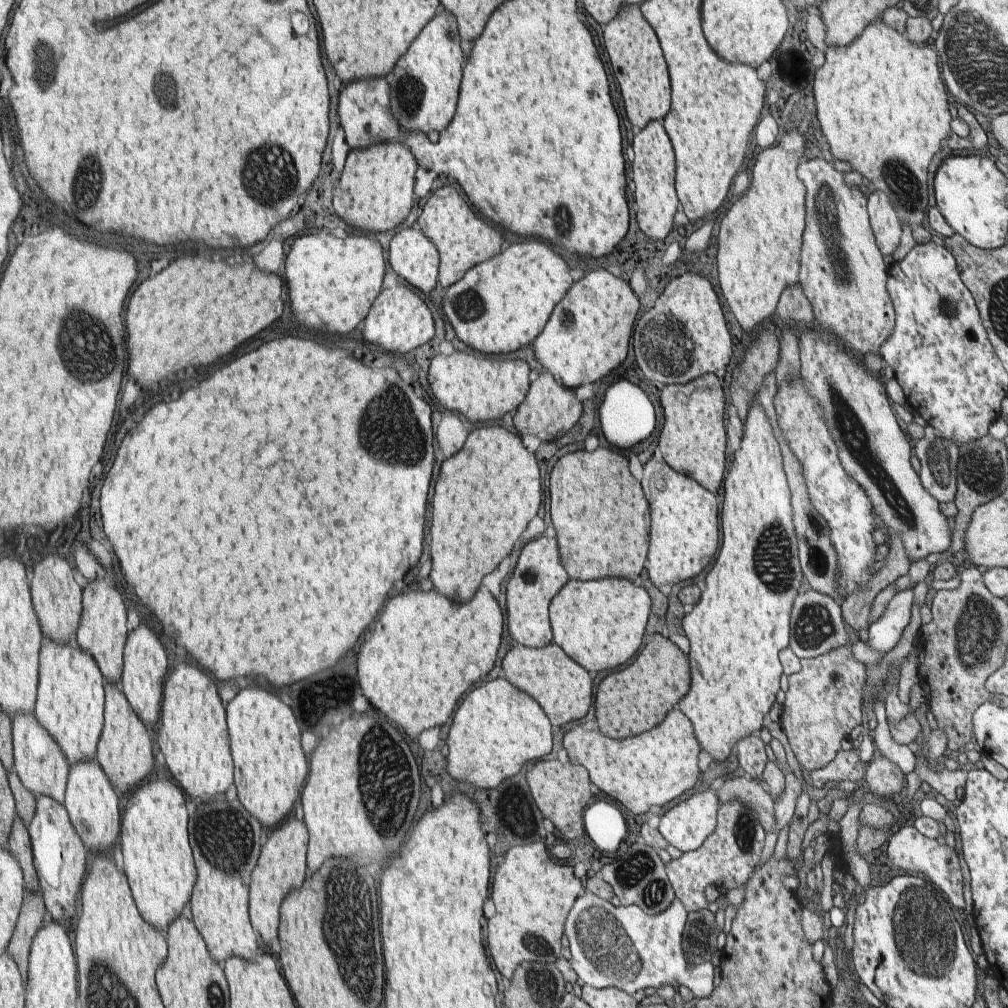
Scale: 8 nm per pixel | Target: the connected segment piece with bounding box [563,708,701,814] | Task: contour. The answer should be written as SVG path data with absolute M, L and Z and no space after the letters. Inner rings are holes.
M674 708L654 730L623 739L610 738L599 729L574 726L564 734L563 745L569 761L585 766L594 784L604 794L612 796L634 814L645 814L654 808L656 810L657 806L659 810L664 804L682 796L700 778L698 754L701 744L692 720L686 716Z

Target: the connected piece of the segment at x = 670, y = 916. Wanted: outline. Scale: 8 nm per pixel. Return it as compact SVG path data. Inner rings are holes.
M587 892L578 897L567 920L566 934L574 970L586 986L618 987L628 994L649 986L660 988L670 984L686 986L699 999L713 993L714 965L688 968L681 949L681 936L686 928L689 910L675 900L660 914L649 915L641 907L615 907L597 894Z

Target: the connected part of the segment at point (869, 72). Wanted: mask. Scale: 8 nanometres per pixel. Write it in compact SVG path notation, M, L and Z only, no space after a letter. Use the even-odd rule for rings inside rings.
M878 18L870 23L854 42L848 46L828 46L825 52L825 62L817 68L814 79L814 99L817 108L817 118L820 122L822 135L825 137L830 145L831 155L835 160L848 162L852 166L852 171L857 170L862 174L866 183L872 184L876 190L884 191L888 194L901 224L908 224L908 226L918 227L925 225L925 217L927 216L928 208L928 172L930 172L930 164L934 160L934 156L940 152L942 142L948 138L950 134L950 110L948 103L951 100L950 94L946 88L945 82L941 74L941 67L939 66L939 58L937 50L931 43L923 45L913 45L906 35L900 34L898 30L894 30L892 26L886 26L884 20Z

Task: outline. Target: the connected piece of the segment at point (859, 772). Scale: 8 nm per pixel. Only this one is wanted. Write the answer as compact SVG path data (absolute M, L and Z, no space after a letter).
M840 749L836 758L828 766L810 772L810 777L816 786L828 785L829 782L839 783L842 780L852 780L852 782L863 784L866 767L867 762L861 760L858 750Z

